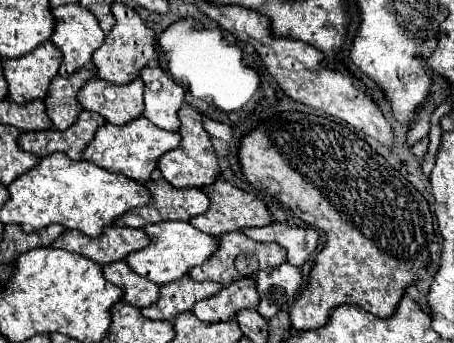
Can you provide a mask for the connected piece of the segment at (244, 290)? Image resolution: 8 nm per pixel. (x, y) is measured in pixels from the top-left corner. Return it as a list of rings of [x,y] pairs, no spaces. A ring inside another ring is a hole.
[[[243,277],[237,283],[231,283],[221,293],[195,303],[191,309],[201,321],[231,321],[241,309],[255,309],[259,303],[257,283],[251,277]]]

